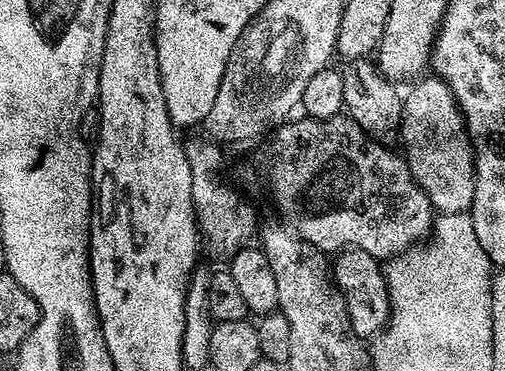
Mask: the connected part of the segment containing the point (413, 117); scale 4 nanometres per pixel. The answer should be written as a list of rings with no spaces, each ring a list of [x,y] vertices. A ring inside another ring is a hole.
[[[422,76],[413,83],[410,91],[405,91],[402,99],[403,116],[400,127],[402,146],[406,163],[410,165],[410,174],[418,187],[428,196],[428,200],[438,214],[467,213],[474,199],[476,184],[474,183],[474,147],[470,145],[470,133],[466,130],[466,120],[458,101],[448,84],[437,76]]]

